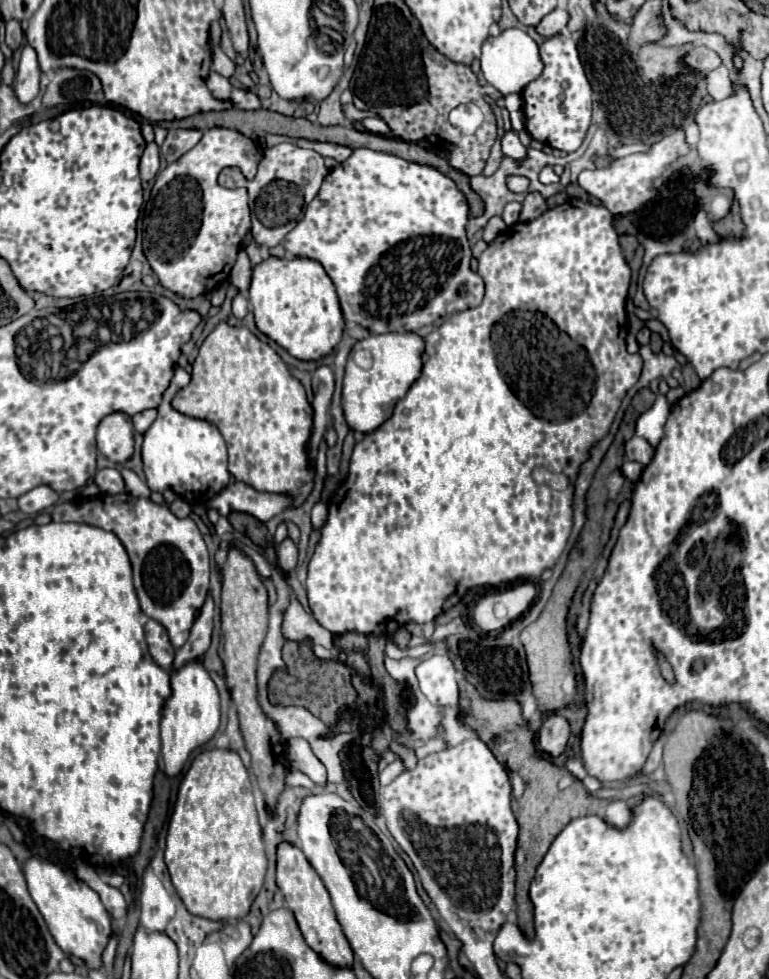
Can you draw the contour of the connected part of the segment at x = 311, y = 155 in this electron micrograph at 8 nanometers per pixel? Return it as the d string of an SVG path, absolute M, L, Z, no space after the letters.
M277 144L263 152L259 162L257 176L247 182L247 190L263 188L271 182L271 178L287 180L305 190L305 204L309 204L315 194L319 194L319 186L329 170L323 164L323 156L315 150L301 150L295 144Z

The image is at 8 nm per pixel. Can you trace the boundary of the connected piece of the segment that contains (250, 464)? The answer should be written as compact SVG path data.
M219 322L215 326L215 330L201 344L193 362L191 382L173 398L173 408L185 416L207 420L219 428L227 442L229 472L235 480L247 482L259 492L295 494L293 508L299 508L313 492L315 462L307 458L307 438L311 438L313 408L307 400L305 388L289 372L279 354L245 326L229 326L227 322Z

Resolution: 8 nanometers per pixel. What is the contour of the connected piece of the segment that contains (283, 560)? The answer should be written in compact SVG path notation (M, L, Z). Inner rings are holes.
M285 538L285 540L279 544L277 554L279 554L279 566L281 566L281 570L283 570L285 574L293 572L295 566L297 566L297 546L295 546L289 538Z

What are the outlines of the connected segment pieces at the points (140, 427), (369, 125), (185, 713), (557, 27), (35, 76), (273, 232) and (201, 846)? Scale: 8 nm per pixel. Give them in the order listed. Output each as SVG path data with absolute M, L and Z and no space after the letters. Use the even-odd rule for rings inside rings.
M151 408L151 410L143 410L143 412L135 414L135 416L133 416L133 428L135 428L137 432L143 434L143 432L153 424L155 416L157 416L157 410L155 410L155 408Z
M365 118L363 126L373 132L373 134L381 134L381 136L391 136L391 128L381 120L381 118Z
M191 662L171 674L171 698L163 706L161 718L161 754L163 754L163 770L169 778L177 776L191 752L203 744L207 744L217 728L219 728L219 694L209 678L207 670L199 662Z
M555 8L551 14L547 14L543 20L541 20L541 24L537 26L537 32L541 34L541 36L555 36L555 34L559 34L565 26L567 26L567 22L569 22L569 14L567 14L567 10L565 8Z
M25 46L15 76L15 96L21 104L29 104L39 94L39 74L41 70L37 64L35 50L31 46Z
M253 216L253 228L251 228L251 232L253 232L253 238L255 238L257 244L273 248L273 246L277 246L287 236L287 232L291 228L293 228L293 224L285 224L285 226L277 226L277 228L267 228L267 226L263 226L257 220L257 216Z
M233 750L201 752L181 780L164 860L179 898L203 918L243 920L259 894L267 858L247 770Z

